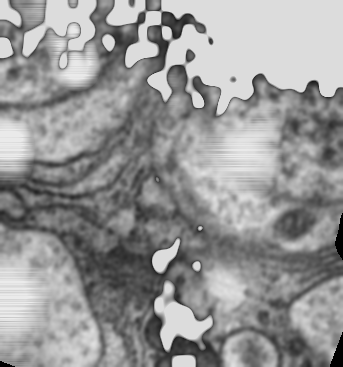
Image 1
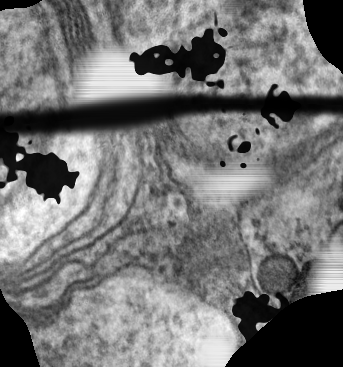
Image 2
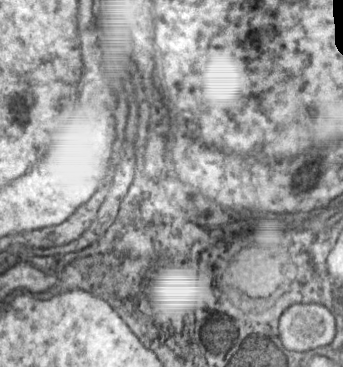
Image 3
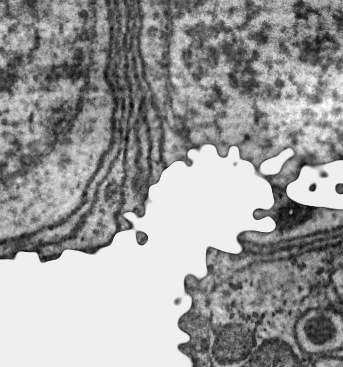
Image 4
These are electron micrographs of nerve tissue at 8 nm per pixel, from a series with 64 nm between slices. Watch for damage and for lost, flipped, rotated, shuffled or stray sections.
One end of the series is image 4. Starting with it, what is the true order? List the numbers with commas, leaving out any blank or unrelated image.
4, 2, 1, 3

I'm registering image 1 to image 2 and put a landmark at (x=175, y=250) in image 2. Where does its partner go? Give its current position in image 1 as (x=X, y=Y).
(x=98, y=253)

